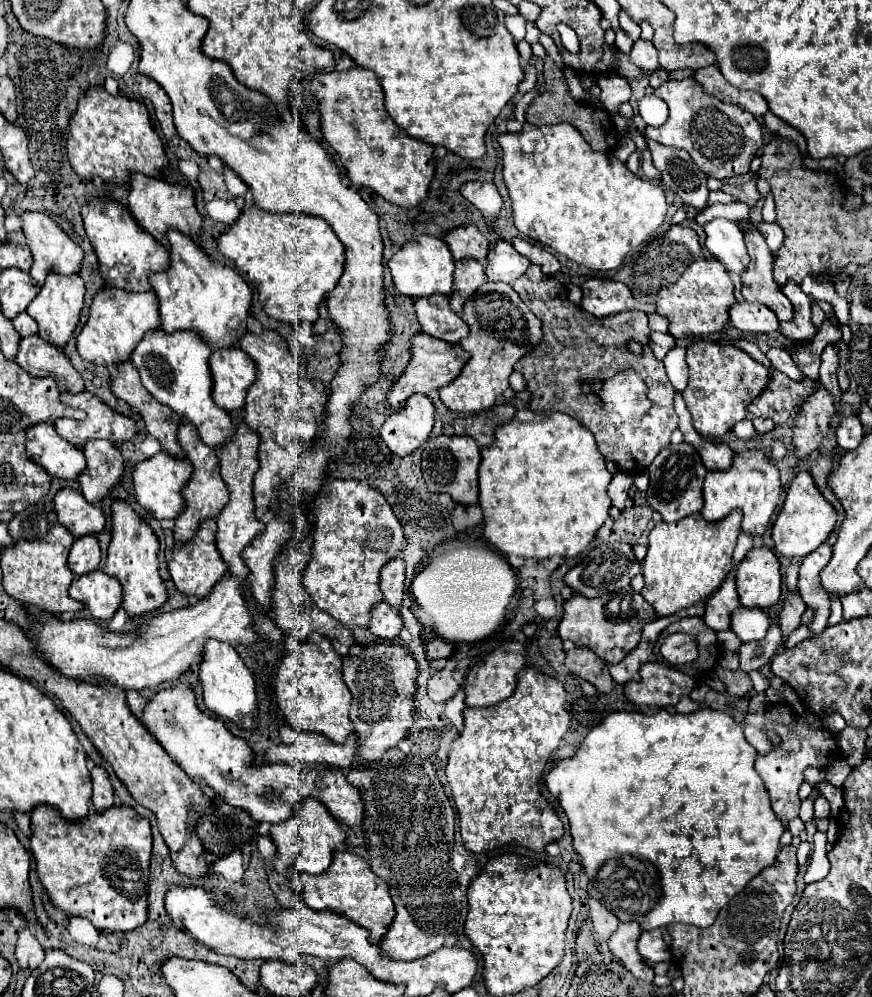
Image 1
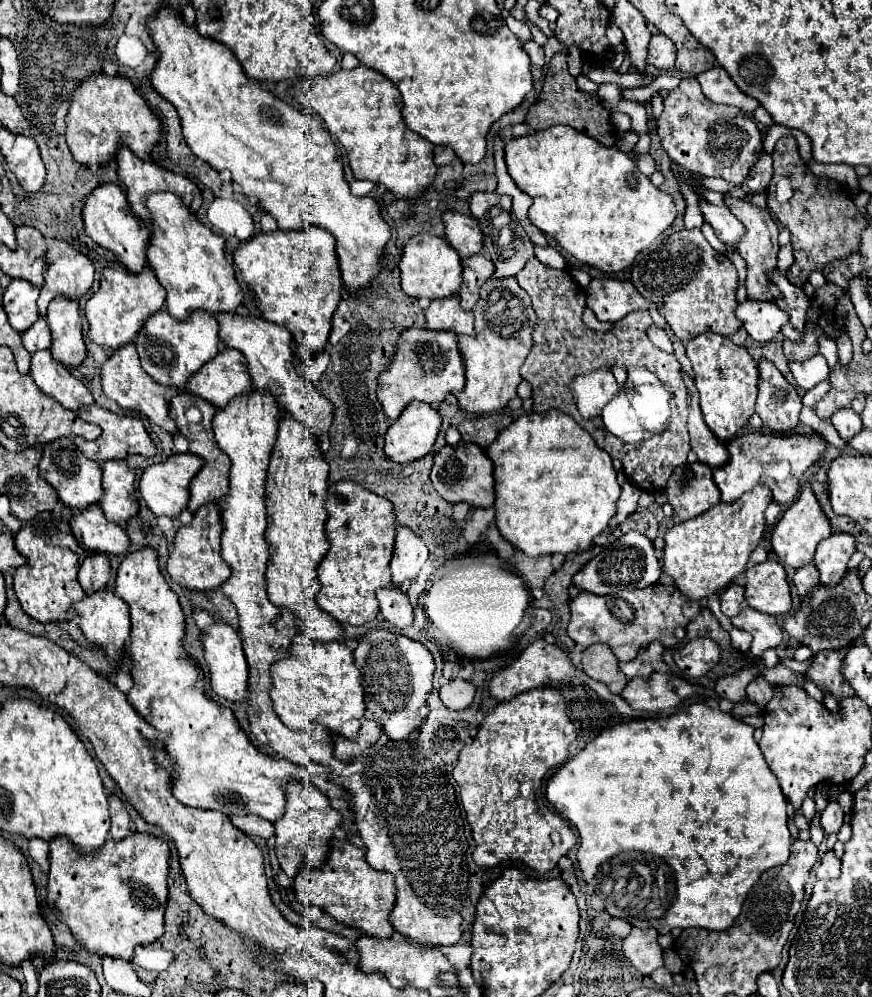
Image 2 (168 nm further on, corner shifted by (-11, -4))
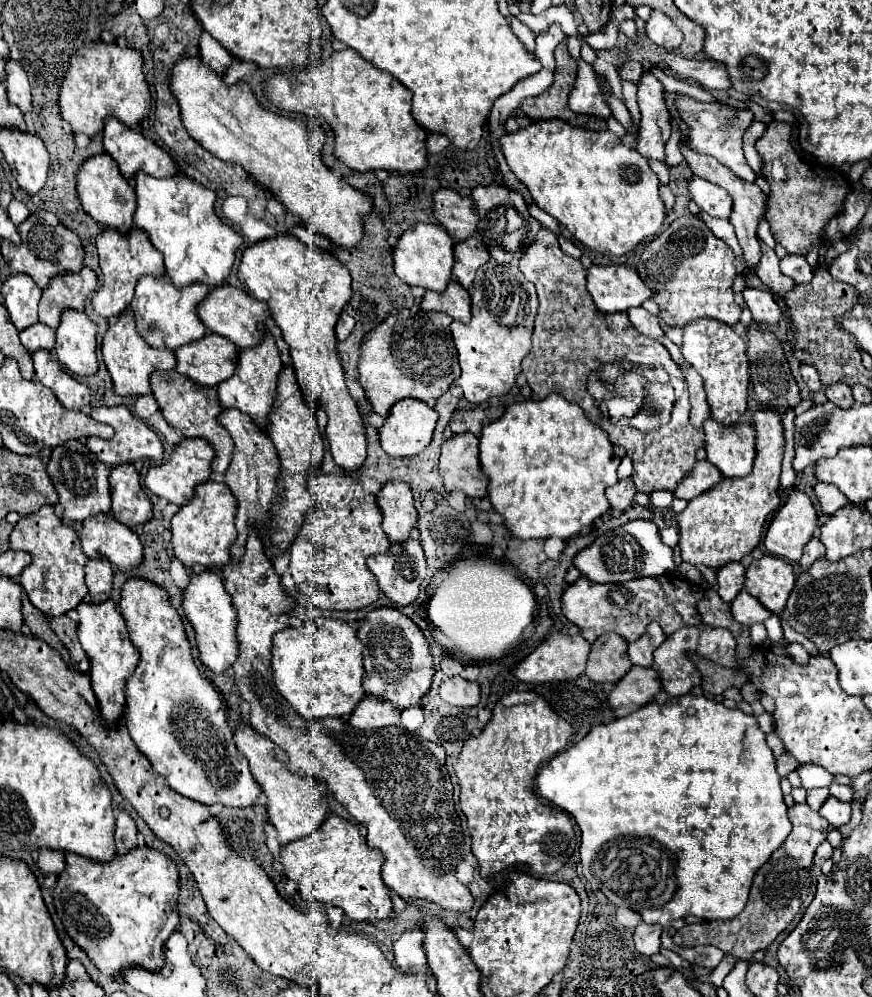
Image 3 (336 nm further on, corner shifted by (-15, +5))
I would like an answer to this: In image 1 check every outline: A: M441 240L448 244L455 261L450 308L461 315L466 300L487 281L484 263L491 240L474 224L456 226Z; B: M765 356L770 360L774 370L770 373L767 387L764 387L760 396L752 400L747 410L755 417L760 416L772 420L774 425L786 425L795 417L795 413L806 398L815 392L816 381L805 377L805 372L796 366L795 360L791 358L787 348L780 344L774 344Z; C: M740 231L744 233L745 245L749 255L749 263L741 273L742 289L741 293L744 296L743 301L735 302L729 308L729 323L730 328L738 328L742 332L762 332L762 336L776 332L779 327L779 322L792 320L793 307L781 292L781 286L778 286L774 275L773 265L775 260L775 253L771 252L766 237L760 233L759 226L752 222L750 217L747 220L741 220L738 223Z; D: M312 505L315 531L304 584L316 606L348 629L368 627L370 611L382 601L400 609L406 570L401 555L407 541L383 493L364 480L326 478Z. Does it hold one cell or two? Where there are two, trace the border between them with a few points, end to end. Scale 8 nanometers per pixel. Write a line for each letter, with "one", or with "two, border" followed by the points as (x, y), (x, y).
A: two, border (455, 261), (471, 257), (483, 264)
B: two, border (774, 369), (781, 371), (790, 379), (799, 380), (805, 377)
C: two, border (743, 301), (759, 301), (763, 303), (779, 321)
D: two, border (400, 557), (392, 557), (379, 570), (378, 585), (384, 600)

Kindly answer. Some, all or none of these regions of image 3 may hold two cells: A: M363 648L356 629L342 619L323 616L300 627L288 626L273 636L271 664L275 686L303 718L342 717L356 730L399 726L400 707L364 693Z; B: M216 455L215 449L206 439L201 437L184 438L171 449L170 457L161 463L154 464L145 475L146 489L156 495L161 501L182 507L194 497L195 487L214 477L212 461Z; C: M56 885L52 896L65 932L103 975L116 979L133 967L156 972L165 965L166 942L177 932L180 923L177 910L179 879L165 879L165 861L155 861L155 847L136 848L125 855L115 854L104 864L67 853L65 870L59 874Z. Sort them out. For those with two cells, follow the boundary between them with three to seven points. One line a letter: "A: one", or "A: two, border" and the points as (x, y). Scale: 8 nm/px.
A: two, border (365, 693), (355, 706), (347, 718)
B: one
C: one

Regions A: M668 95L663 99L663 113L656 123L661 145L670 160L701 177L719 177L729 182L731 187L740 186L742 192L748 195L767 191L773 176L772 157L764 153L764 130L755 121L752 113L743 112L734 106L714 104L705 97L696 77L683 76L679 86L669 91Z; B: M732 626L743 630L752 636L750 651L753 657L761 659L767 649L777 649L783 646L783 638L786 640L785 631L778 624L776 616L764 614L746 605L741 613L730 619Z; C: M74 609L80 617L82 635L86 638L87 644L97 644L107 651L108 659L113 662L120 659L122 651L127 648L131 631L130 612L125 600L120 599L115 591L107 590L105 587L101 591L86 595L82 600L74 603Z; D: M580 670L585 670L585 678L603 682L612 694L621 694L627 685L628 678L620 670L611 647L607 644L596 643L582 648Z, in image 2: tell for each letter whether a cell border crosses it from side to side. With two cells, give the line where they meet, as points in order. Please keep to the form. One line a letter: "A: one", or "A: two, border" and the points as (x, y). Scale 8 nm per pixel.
A: two, border (763, 153), (751, 166), (749, 173), (740, 185)
B: one
C: one
D: one

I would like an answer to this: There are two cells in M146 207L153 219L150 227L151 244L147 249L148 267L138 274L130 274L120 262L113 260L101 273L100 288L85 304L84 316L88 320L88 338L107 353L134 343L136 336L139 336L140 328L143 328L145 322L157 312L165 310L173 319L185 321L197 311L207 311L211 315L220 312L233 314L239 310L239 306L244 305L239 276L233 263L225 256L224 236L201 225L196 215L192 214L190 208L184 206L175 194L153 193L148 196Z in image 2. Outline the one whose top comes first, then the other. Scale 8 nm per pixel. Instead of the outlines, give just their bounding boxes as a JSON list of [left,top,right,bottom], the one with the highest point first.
[[146,193,244,321],[84,260,166,353]]

